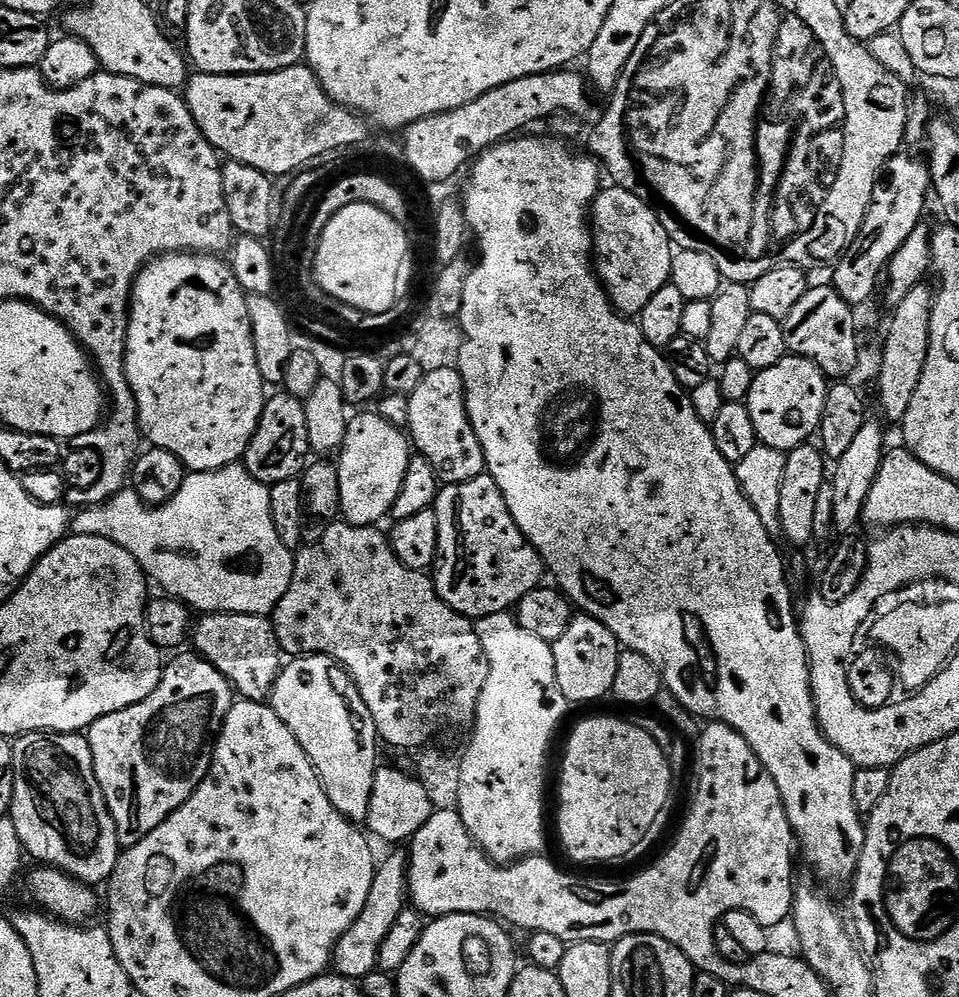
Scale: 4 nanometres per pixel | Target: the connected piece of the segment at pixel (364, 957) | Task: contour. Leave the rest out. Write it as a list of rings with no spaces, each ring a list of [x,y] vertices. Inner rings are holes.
[[[380,860],[376,865],[376,877],[370,890],[370,898],[366,898],[366,906],[362,914],[348,929],[341,934],[336,947],[330,953],[330,964],[339,975],[347,980],[363,981],[363,976],[377,971],[378,946],[382,946],[382,938],[394,924],[398,914],[406,908],[406,864],[400,860]]]

